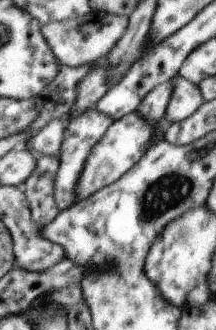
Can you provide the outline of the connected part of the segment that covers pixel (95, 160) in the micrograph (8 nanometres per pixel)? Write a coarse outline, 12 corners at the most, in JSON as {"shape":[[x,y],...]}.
{"shape":[[114,120],[87,157],[76,205],[146,153],[157,123]]}

